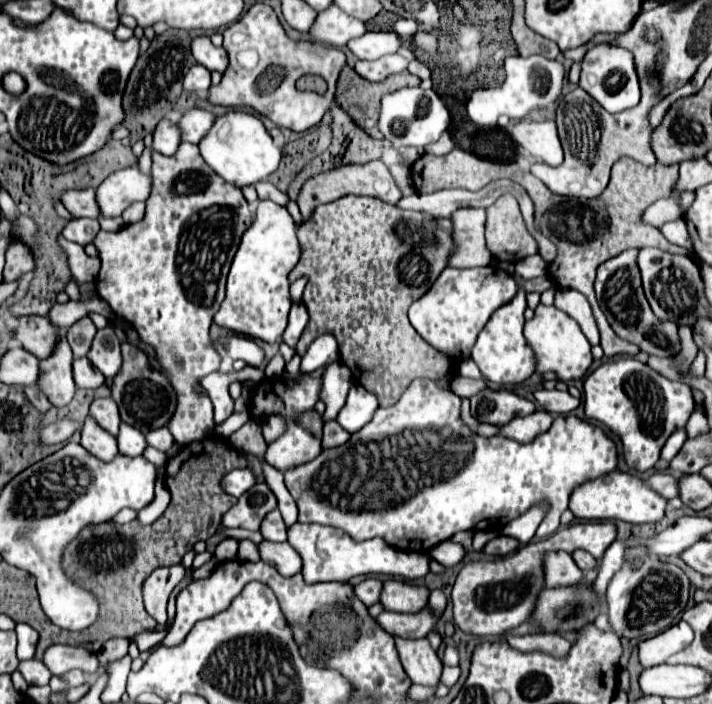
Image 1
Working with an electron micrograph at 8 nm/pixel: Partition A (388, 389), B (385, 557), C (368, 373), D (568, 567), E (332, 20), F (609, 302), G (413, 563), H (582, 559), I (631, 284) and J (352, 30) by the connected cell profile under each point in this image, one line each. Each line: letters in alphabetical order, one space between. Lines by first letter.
A C
B G
D
E J
F I
H

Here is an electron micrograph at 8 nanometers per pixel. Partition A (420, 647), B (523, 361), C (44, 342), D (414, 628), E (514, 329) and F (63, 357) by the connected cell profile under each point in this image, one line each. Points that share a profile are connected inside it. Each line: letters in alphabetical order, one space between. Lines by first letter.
A
B E
C
D
F

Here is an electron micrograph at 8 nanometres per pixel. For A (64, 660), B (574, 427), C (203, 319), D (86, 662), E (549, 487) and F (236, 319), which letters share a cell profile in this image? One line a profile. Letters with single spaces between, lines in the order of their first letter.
A D
B E
C
F

